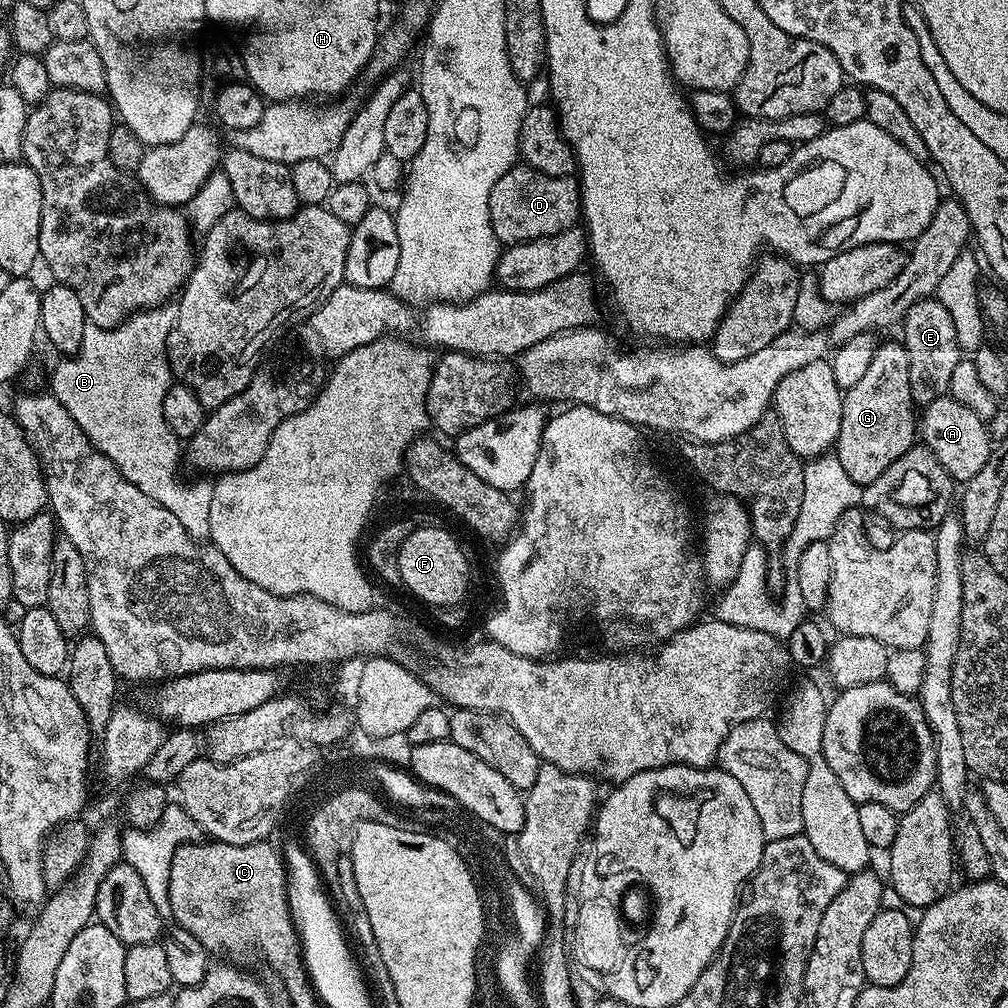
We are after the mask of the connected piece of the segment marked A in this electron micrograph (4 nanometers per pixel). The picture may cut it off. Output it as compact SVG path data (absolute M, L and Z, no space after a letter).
M950 395L934 398L922 408L918 416L918 436L923 447L928 448L938 462L942 462L946 474L950 474L956 482L974 478L974 474L986 466L986 458L990 458L994 447L985 420Z

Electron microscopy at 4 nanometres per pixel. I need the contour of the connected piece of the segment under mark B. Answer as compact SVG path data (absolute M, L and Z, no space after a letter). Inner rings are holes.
M169 302L159 308L148 308L144 312L136 312L123 320L116 328L89 327L82 334L82 346L76 355L61 359L60 365L52 372L50 391L53 396L66 406L70 418L78 422L78 426L86 434L90 443L124 475L146 498L158 502L182 526L186 526L186 534L196 540L207 541L210 537L210 501L214 498L213 481L208 478L196 478L187 484L180 477L180 460L182 464L182 441L166 426L166 418L162 414L162 398L166 398L166 390L174 383L174 373L168 355L168 335L176 325L176 304Z

